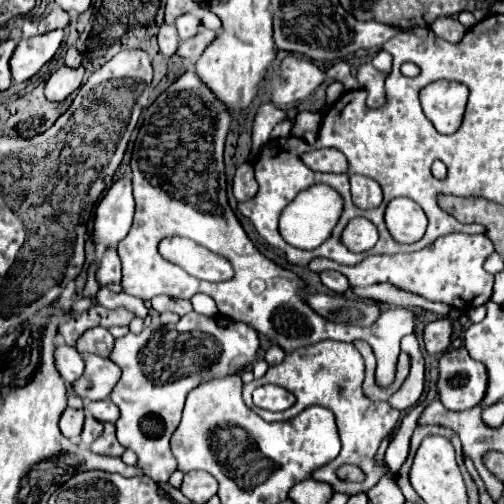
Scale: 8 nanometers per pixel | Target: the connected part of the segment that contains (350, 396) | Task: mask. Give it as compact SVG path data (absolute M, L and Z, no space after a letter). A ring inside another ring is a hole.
M325 340L325 342L317 342L313 346L303 346L299 350L293 350L285 356L285 360L279 366L271 366L267 370L267 374L263 378L257 378L249 384L243 386L243 400L247 406L255 404L251 402L251 392L259 386L259 384L277 384L283 386L287 390L291 390L297 398L297 404L293 410L285 410L285 412L265 412L261 408L257 408L255 412L267 420L267 422L277 422L277 420L289 420L293 416L297 416L303 408L319 404L329 408L335 418L337 418L337 426L339 426L339 436L343 442L343 448L339 452L339 456L335 460L331 460L331 464L325 464L323 468L317 468L311 478L313 480L323 480L325 484L331 484L331 488L335 488L335 492L347 494L347 496L355 496L359 492L369 492L385 474L387 468L383 464L379 464L375 460L377 450L381 440L395 428L395 424L401 418L401 412L391 408L391 404L387 402L373 402L363 394L363 378L365 378L365 370L363 370L363 358L361 354L355 350L353 344L347 342L335 342L335 340ZM343 464L355 464L365 472L365 482L361 486L347 486L345 482L341 482L335 476L335 470Z

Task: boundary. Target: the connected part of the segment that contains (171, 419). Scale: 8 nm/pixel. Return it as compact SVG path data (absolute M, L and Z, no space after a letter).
M189 312L177 324L169 324L169 326L161 324L159 318L153 318L151 324L145 326L139 334L129 332L125 338L115 340L115 346L109 358L123 370L121 380L111 392L111 400L115 402L121 414L119 420L115 422L115 428L117 428L117 440L125 448L137 454L135 468L139 468L145 476L149 476L157 484L167 482L169 476L177 470L177 462L169 450L169 440L175 428L179 426L187 394L201 382L241 372L255 360L257 348L259 348L259 338L249 324L235 322L229 328L219 328L217 320L209 316L201 316L197 312Z

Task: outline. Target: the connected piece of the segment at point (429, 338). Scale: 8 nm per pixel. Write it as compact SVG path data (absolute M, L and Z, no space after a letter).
M447 318L429 322L423 330L423 342L429 354L445 352L451 346L451 322Z

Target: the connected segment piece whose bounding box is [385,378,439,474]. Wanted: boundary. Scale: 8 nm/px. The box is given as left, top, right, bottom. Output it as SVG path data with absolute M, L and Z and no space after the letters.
M437 378L431 380L431 386L429 386L429 392L427 392L425 400L423 400L421 404L417 404L415 408L411 408L411 410L405 414L405 418L403 418L401 424L399 424L399 430L397 430L395 438L391 440L391 444L389 444L387 452L385 452L385 464L389 466L389 470L391 470L393 474L403 466L403 462L405 462L407 456L409 456L409 440L411 440L413 430L415 430L415 424L417 424L419 414L423 414L423 408L427 408L427 404L431 404L431 400L437 400L437 398L439 398L437 388L435 388L435 380L437 380Z

